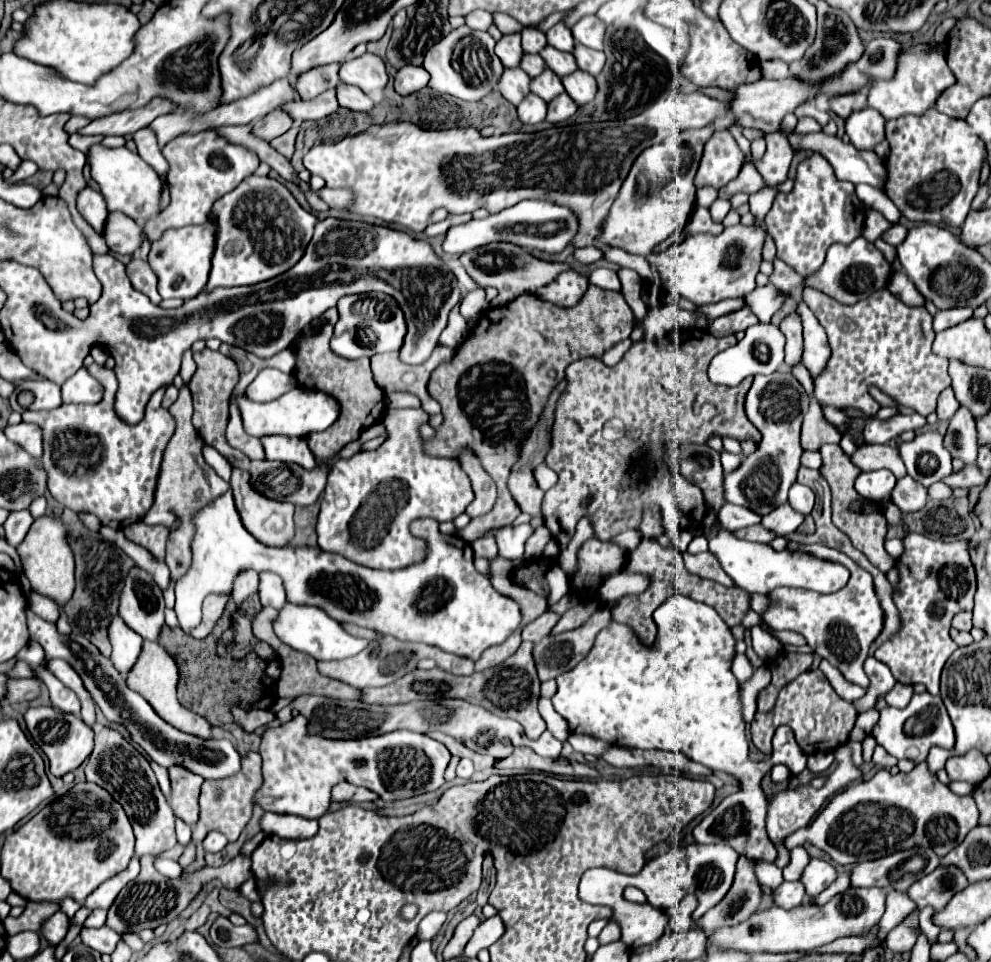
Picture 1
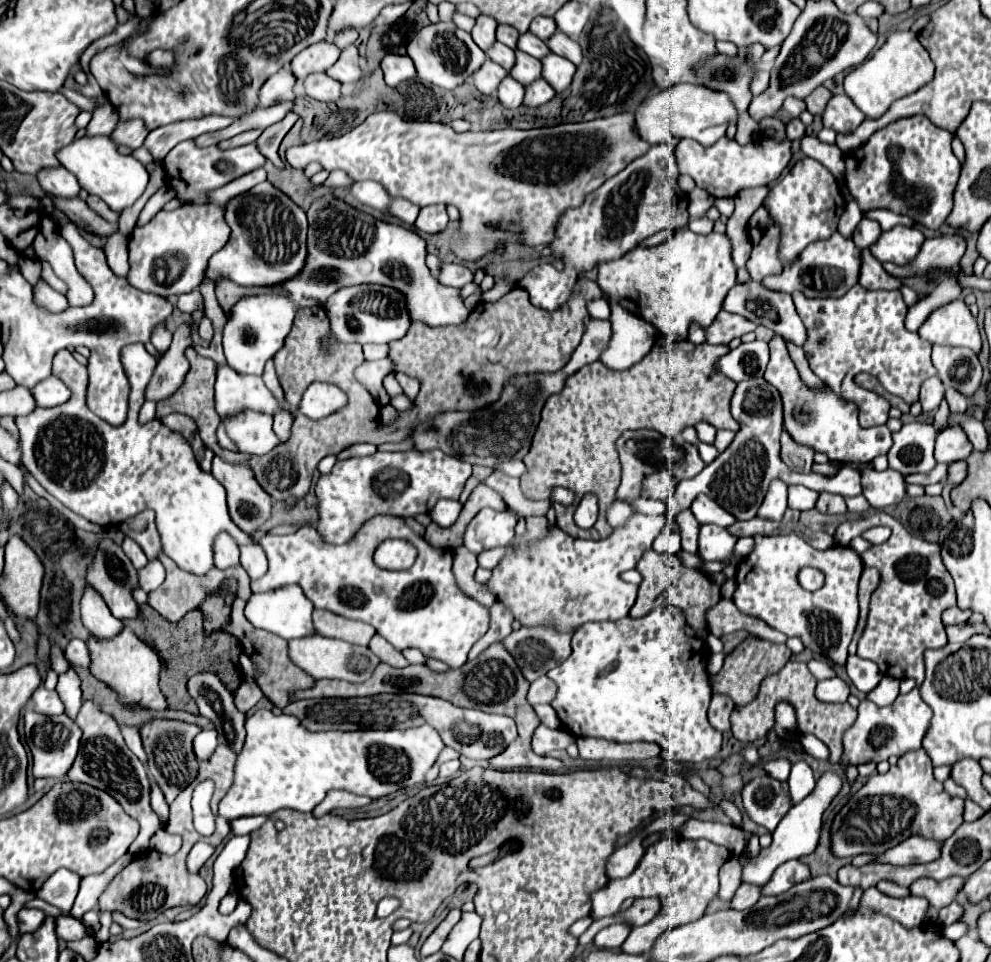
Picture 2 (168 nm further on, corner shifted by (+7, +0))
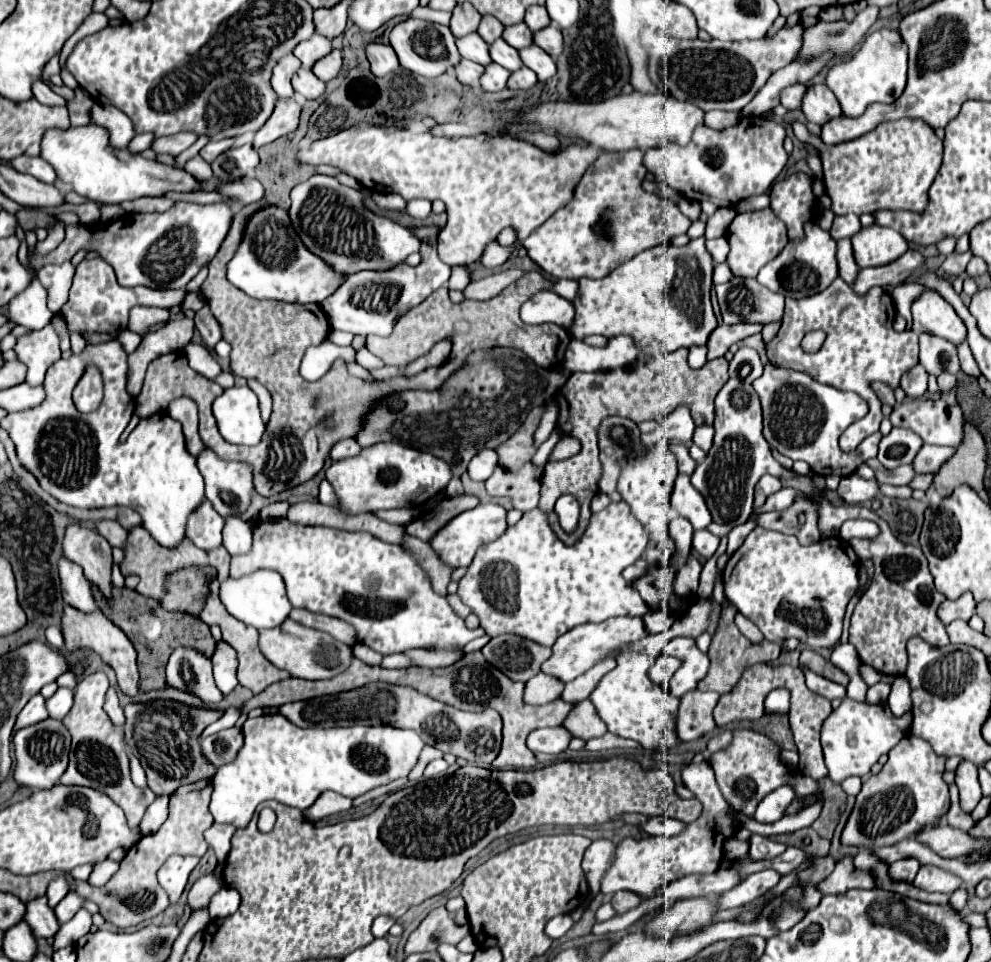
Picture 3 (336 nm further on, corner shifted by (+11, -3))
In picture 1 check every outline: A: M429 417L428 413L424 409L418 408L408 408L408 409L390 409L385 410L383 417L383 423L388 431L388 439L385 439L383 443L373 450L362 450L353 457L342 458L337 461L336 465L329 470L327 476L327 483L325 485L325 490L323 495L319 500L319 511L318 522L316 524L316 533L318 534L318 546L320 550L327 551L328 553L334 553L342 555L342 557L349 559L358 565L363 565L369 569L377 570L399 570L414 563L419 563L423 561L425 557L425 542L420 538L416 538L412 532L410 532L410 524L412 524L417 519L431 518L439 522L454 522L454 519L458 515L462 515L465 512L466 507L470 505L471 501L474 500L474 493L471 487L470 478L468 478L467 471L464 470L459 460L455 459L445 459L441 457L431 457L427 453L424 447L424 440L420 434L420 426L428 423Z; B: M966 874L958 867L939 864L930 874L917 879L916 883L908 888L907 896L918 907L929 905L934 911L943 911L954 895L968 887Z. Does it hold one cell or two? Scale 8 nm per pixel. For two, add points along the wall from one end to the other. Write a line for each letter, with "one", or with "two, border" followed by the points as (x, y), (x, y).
A: one
B: one

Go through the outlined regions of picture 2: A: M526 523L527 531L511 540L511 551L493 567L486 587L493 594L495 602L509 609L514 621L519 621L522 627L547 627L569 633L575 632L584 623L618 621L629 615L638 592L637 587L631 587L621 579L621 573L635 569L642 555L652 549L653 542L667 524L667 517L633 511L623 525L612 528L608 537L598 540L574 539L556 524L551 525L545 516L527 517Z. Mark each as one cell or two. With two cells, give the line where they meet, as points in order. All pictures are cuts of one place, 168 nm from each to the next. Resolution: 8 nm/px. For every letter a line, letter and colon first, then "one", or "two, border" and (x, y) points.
A: one

